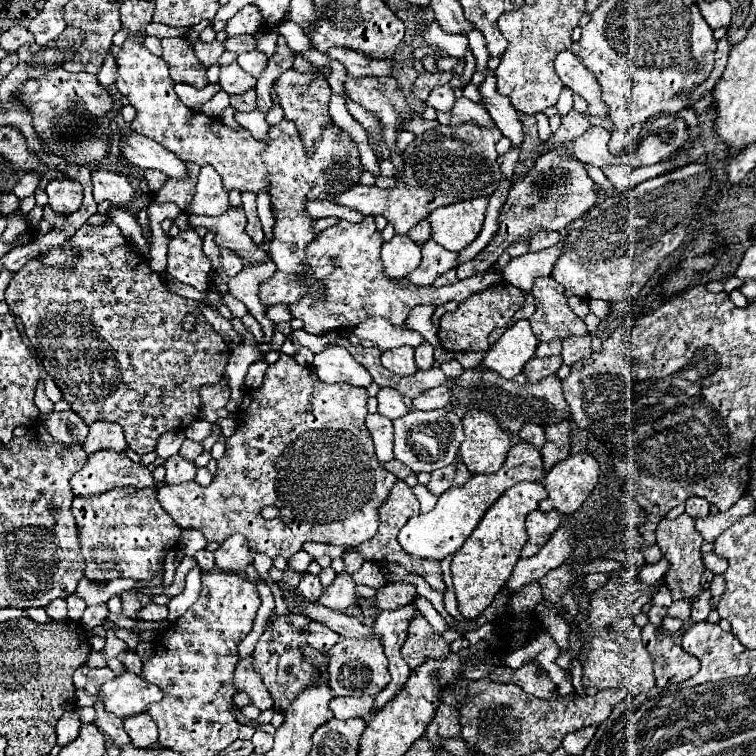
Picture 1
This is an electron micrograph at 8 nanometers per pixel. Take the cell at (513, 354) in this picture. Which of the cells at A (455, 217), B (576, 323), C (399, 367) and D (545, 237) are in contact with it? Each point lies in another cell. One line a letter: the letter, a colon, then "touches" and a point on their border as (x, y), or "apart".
A: apart
B: touches (533, 331)
C: apart
D: apart

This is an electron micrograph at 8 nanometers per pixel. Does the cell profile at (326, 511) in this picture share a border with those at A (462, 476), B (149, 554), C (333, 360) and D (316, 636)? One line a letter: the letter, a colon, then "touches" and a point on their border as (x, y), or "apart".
A: apart
B: touches (166, 511)
C: touches (336, 382)
D: apart

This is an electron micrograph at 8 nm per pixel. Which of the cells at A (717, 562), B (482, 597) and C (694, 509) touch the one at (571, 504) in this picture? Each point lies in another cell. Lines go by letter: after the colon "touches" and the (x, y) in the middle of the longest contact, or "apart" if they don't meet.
A: apart
B: touches (546, 491)
C: apart

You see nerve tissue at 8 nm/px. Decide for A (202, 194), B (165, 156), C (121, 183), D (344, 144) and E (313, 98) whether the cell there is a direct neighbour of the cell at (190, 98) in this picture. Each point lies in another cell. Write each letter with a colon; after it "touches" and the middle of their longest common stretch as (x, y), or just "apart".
A: apart
B: apart
C: apart
D: touches (181, 99)
E: apart

